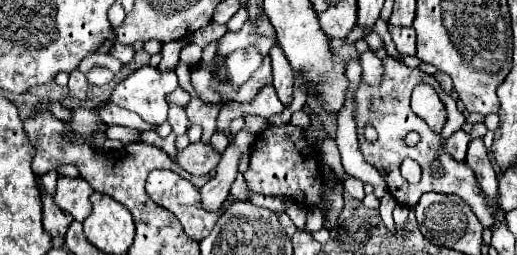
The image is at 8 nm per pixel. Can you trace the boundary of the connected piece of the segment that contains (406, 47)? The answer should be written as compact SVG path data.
M389 26L389 32L391 32L395 48L401 56L413 56L415 54L415 32L411 26L409 28Z

